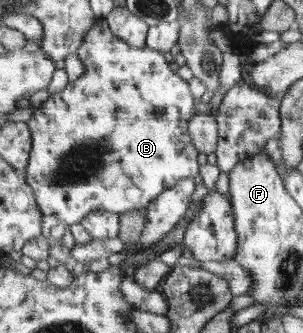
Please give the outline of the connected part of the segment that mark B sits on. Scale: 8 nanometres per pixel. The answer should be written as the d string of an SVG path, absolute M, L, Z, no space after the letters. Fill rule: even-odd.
M97 18L97 22L93 24L93 30L89 30L89 33L85 36L85 42L79 48L78 53L81 61L85 63L85 74L78 81L67 84L63 91L51 94L32 113L32 117L27 122L29 130L32 131L33 146L25 179L36 193L40 211L44 215L55 216L55 218L68 226L82 224L89 215L96 212L110 212L121 216L125 213L140 211L139 209L151 204L161 193L175 187L179 181L200 175L200 165L199 161L197 161L199 153L189 134L190 122L196 117L195 99L193 99L193 93L189 89L188 81L181 79L175 69L171 69L165 55L147 45L145 47L129 45L129 43L113 33L107 18Z

